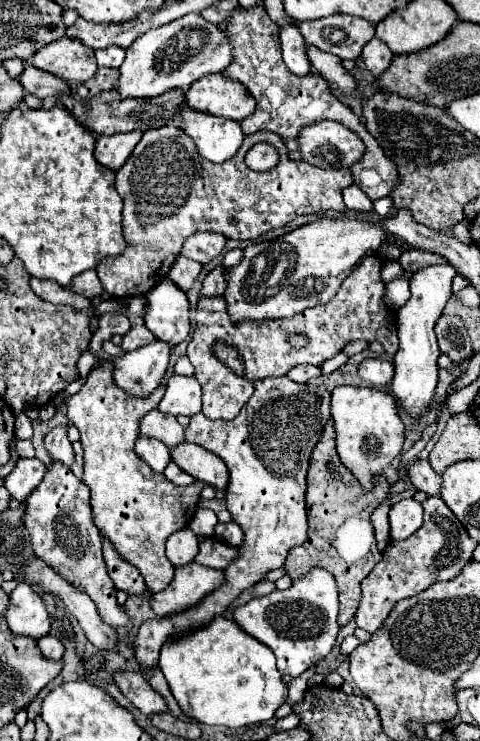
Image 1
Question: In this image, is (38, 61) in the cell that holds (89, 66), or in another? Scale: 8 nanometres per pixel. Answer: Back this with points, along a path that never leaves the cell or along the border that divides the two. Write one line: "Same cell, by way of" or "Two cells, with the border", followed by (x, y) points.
Same cell, by way of (69, 64), (55, 67)

